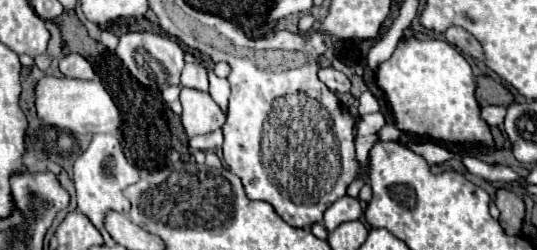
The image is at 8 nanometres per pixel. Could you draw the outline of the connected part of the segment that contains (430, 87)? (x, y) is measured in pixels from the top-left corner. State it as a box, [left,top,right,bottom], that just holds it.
[376,37,494,145]

